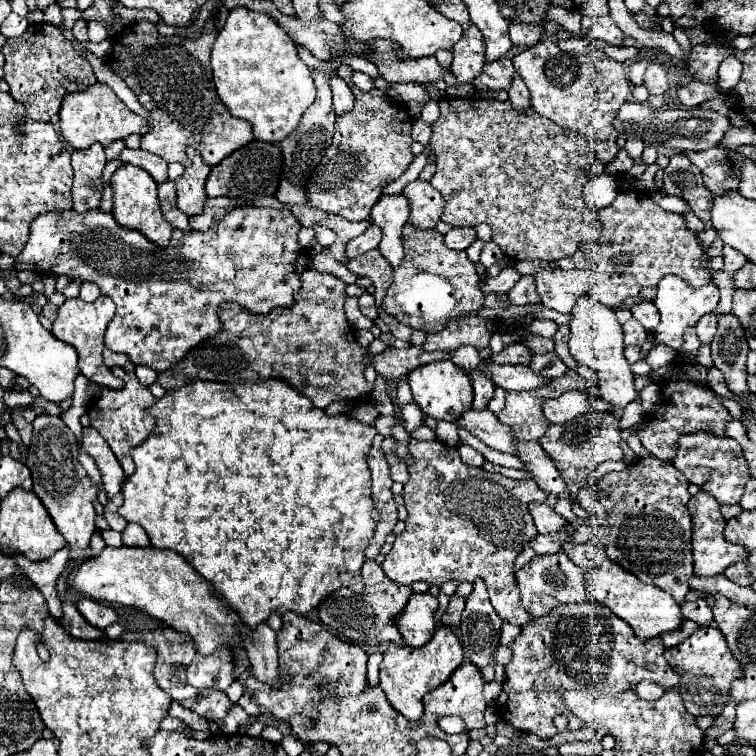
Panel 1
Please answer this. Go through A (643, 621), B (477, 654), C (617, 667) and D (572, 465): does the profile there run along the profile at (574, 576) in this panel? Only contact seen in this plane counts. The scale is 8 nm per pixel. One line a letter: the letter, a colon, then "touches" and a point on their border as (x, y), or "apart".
A: touches (580, 568)
B: apart
C: touches (560, 605)
D: apart

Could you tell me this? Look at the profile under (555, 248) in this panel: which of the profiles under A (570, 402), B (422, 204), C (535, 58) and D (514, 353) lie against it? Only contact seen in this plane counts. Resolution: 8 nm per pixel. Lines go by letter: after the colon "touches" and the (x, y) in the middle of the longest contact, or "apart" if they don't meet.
A: apart
B: touches (443, 197)
C: touches (569, 131)
D: apart

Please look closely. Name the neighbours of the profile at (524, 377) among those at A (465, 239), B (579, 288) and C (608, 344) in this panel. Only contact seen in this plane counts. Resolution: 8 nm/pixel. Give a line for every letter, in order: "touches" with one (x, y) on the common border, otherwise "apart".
A: apart
B: apart
C: apart

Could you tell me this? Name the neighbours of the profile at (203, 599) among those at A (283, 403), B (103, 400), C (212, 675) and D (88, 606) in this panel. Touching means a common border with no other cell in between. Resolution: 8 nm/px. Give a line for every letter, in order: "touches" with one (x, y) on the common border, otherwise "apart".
A: touches (201, 575)
B: apart
C: touches (216, 649)
D: touches (97, 600)

